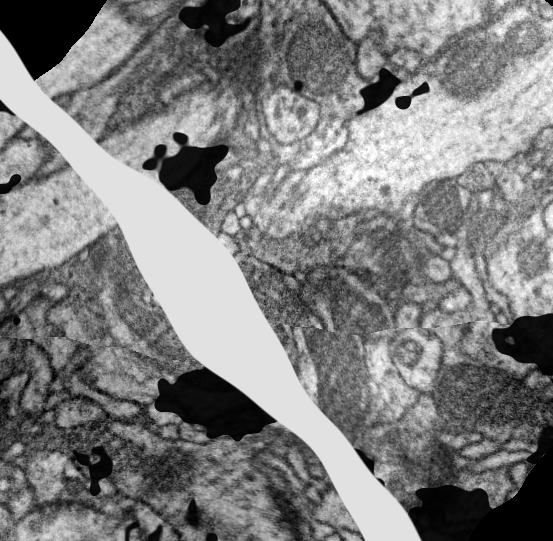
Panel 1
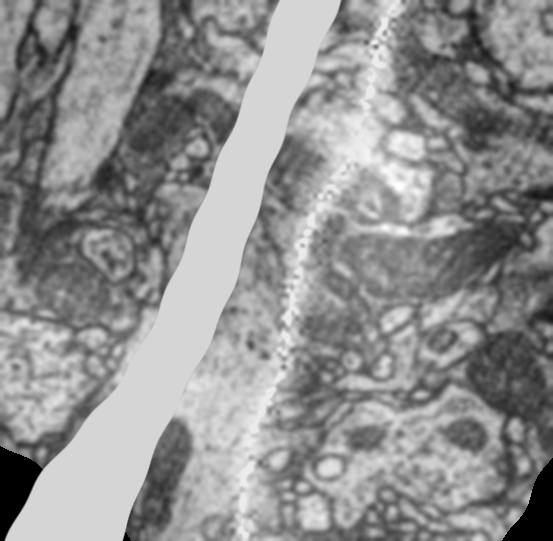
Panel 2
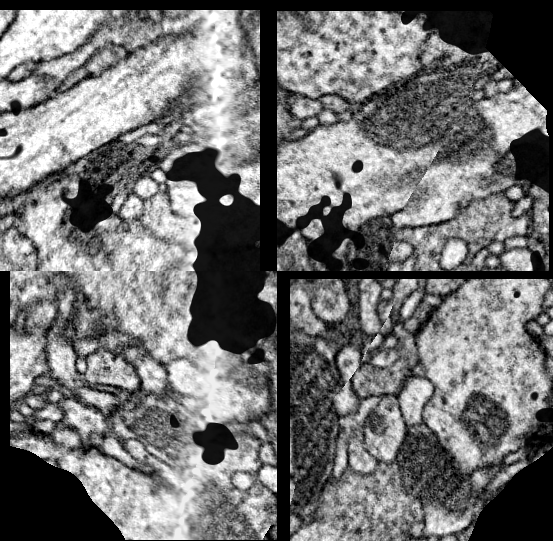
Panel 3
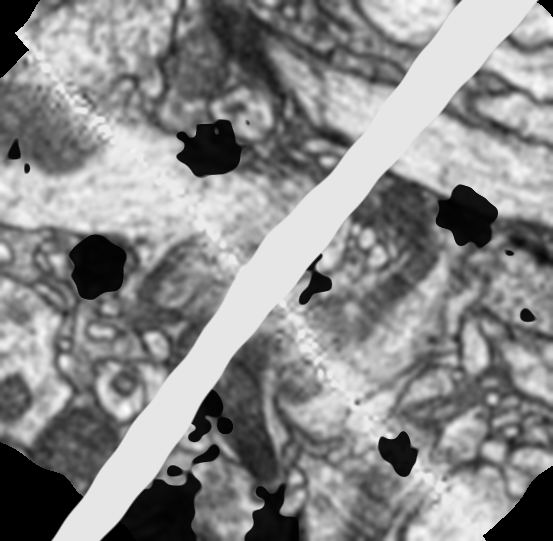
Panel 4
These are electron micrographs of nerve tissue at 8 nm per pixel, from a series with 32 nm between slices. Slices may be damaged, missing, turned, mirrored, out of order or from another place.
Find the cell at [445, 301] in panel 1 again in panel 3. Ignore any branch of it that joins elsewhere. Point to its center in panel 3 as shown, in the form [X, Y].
[383, 359]

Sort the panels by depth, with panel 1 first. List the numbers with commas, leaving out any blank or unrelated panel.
1, 2, 4, 3

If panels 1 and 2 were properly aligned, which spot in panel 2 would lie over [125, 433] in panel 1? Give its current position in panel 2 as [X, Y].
[423, 105]

